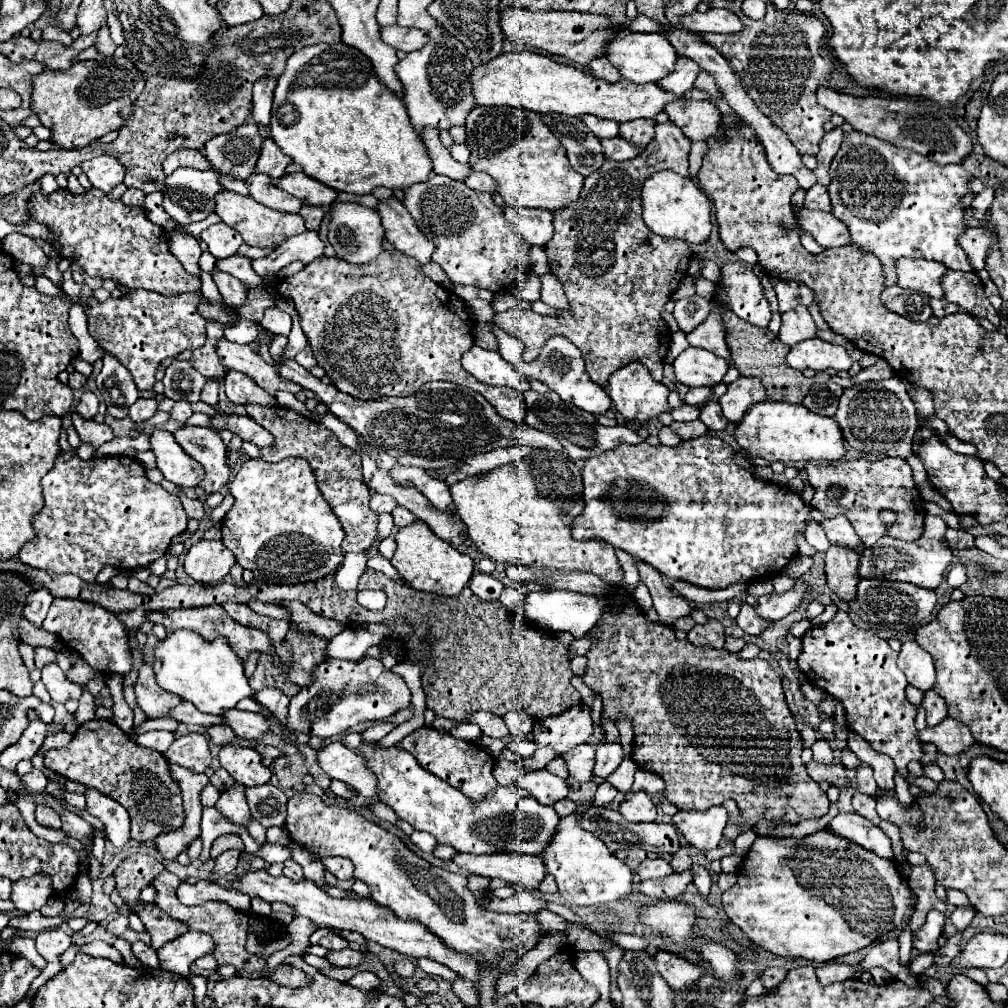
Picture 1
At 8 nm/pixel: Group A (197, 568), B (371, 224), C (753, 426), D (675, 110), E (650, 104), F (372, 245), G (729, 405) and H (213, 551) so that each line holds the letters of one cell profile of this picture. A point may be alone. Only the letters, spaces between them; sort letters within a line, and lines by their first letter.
A H
B F
C
D
E
G

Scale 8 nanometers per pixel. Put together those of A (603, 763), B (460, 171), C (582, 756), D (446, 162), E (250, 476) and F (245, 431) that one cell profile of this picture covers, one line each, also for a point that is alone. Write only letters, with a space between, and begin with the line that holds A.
A
B D
C
E
F

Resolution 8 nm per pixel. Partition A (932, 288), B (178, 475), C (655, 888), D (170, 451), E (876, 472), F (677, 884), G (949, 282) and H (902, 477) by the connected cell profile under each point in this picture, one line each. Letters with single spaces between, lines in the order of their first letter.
A
B D
C F
E H
G

